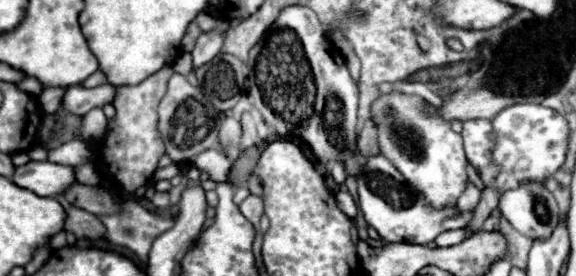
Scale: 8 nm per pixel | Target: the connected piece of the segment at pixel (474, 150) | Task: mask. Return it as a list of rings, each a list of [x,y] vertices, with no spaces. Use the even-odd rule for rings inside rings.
[[[488,119],[464,121],[462,139],[464,139],[466,157],[470,165],[480,173],[480,179],[484,181],[484,185],[488,187],[494,185],[498,173],[502,171],[492,157],[496,141],[490,137],[490,133],[492,133],[492,121]]]

